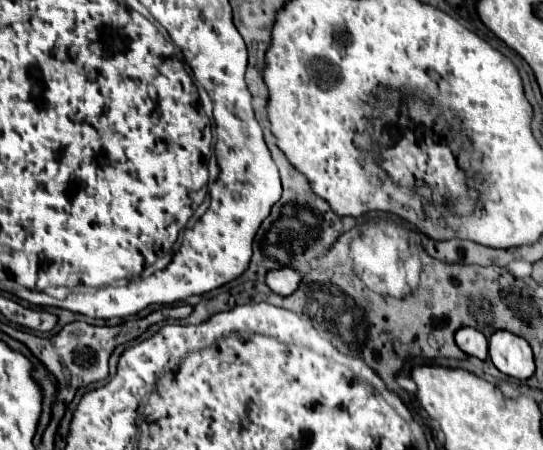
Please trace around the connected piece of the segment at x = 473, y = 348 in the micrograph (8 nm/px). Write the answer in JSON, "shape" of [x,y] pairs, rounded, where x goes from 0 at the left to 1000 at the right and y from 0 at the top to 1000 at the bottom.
{"shape":[[[849,727],[849,736],[838,740],[838,762],[853,784],[886,802],[897,798],[897,749],[882,736],[871,736],[867,727]]]}

